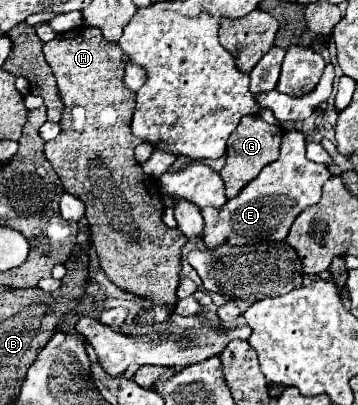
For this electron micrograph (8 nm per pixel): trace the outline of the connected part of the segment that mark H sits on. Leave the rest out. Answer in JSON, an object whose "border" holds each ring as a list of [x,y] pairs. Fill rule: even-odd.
{"border":[[[80,27],[76,31],[68,31],[66,35],[58,35],[56,39],[44,45],[44,57],[58,81],[60,99],[64,103],[64,113],[60,119],[60,135],[44,145],[44,155],[50,161],[52,169],[60,177],[64,189],[84,201],[86,205],[86,221],[90,225],[90,241],[98,253],[100,267],[108,275],[112,283],[118,287],[132,291],[138,297],[146,297],[154,301],[152,309],[140,313],[140,325],[154,325],[168,321],[178,297],[178,271],[180,271],[180,251],[188,241],[184,233],[176,229],[168,229],[162,223],[164,205],[160,201],[158,183],[142,171],[142,165],[134,159],[134,147],[142,141],[132,135],[130,123],[134,115],[136,93],[128,91],[124,85],[124,59],[122,49],[116,43],[104,41],[100,29],[96,27]]]}

